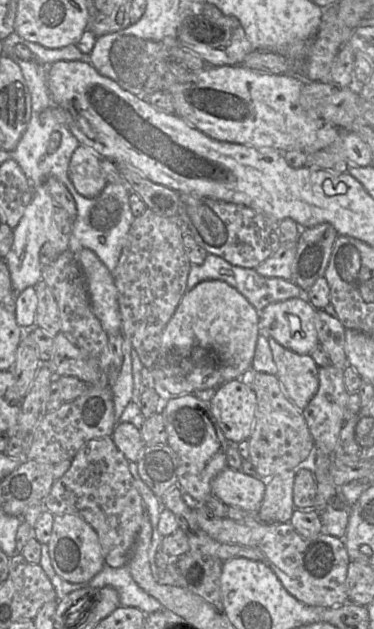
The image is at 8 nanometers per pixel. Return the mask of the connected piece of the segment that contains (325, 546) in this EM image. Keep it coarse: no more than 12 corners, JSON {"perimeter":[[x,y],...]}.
{"perimeter":[[196,510],[211,538],[260,550],[305,605],[348,602],[344,540]]}

